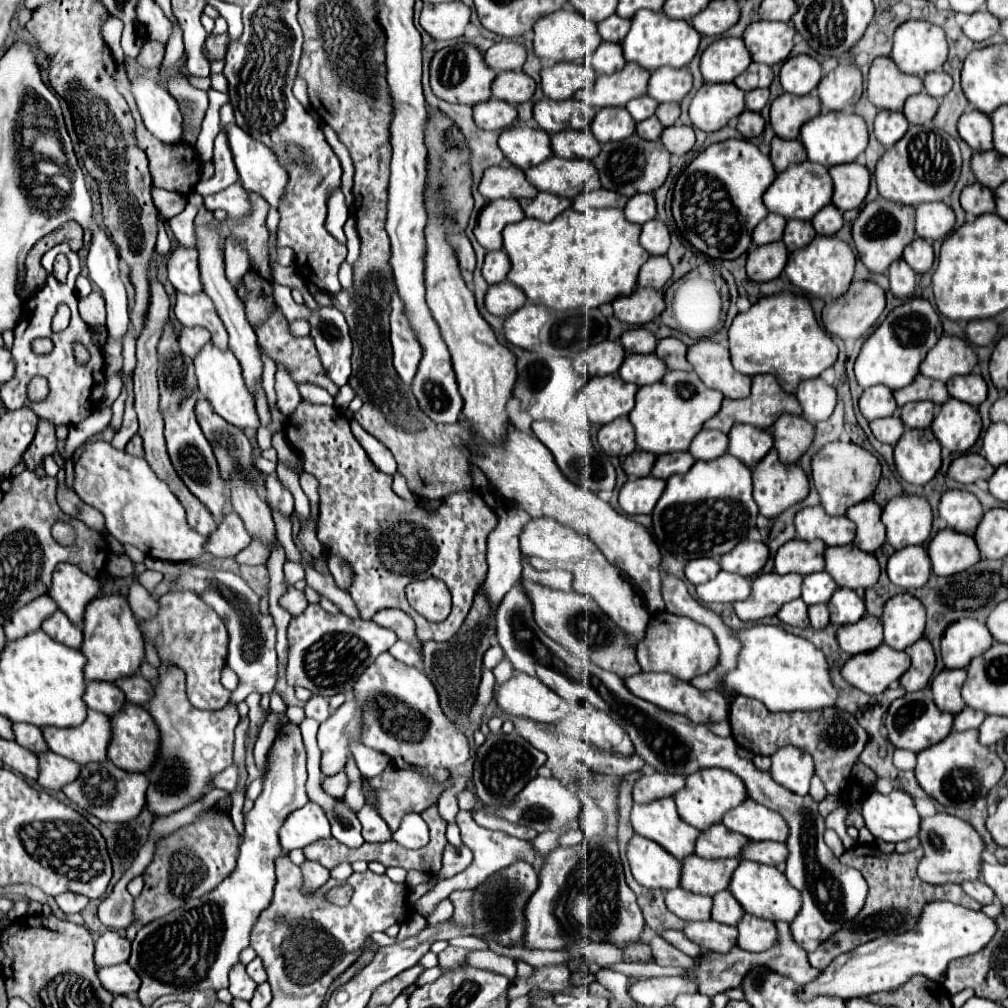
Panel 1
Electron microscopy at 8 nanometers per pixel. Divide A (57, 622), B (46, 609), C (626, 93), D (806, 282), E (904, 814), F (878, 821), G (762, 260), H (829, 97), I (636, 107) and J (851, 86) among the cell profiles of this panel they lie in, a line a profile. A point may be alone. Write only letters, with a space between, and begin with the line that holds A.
A
B
C
D
E F
G
H J
I

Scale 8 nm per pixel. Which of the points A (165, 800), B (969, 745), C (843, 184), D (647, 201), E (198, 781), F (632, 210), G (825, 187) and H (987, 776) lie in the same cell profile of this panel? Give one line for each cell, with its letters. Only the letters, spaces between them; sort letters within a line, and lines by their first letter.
A E
B H
C
D F
G

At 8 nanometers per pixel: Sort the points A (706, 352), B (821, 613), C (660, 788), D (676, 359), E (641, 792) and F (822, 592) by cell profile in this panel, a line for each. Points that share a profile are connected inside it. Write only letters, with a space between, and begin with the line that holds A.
A
B
C E
D
F

